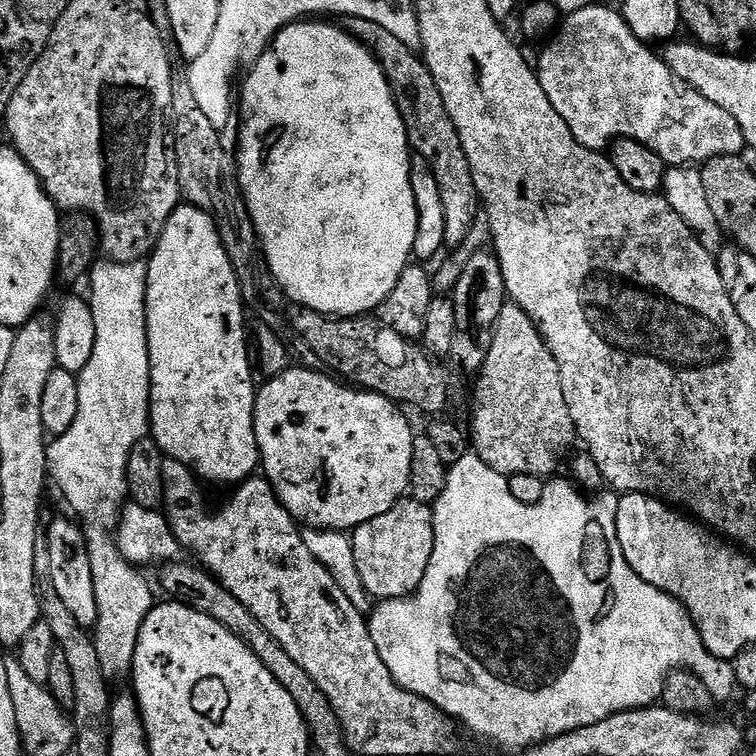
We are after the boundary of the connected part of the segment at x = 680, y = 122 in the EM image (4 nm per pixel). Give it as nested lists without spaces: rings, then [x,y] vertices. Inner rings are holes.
[[[594,2],[582,10],[567,13],[552,38],[538,63],[540,85],[546,90],[546,98],[550,98],[550,106],[562,114],[562,122],[570,126],[582,146],[604,150],[617,140],[633,140],[654,150],[668,166],[700,166],[705,160],[740,156],[745,151],[744,135],[731,114],[678,80],[663,59],[636,37],[617,9],[615,12]]]

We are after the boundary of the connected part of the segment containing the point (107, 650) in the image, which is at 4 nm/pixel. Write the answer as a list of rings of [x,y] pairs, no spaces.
[[[144,260],[114,264],[93,263],[90,273],[92,296],[90,307],[94,314],[94,354],[90,362],[78,374],[78,414],[74,426],[66,434],[55,437],[48,444],[48,475],[56,483],[64,500],[76,511],[75,519],[82,525],[84,539],[88,542],[90,574],[94,574],[94,598],[96,599],[96,623],[94,643],[98,662],[109,681],[119,676],[127,677],[132,670],[134,650],[138,646],[138,634],[154,607],[152,588],[144,581],[139,567],[128,563],[116,545],[116,527],[120,525],[121,511],[129,499],[126,482],[126,462],[130,450],[150,432],[152,403],[150,402],[150,350],[146,330],[146,278],[148,266]]]

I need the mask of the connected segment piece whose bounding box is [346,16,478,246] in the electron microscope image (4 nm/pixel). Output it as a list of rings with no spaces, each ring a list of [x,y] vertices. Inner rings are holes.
[[[349,16],[346,31],[355,40],[365,44],[376,61],[384,67],[388,84],[392,87],[392,96],[406,126],[408,146],[415,155],[424,159],[438,181],[438,190],[442,193],[442,214],[446,214],[444,243],[448,246],[463,245],[478,218],[478,197],[466,150],[462,150],[462,138],[458,138],[458,130],[454,130],[454,122],[450,122],[450,114],[446,114],[446,102],[442,102],[442,94],[438,94],[438,82],[434,82],[434,74],[430,74],[417,49],[406,46],[406,42],[382,30],[382,26],[377,26],[375,22]]]

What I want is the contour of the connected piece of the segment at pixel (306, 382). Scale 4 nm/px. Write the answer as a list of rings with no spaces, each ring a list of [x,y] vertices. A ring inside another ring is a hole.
[[[297,366],[289,367],[288,371],[267,381],[257,391],[254,430],[260,451],[262,472],[268,483],[272,485],[272,489],[276,491],[280,505],[290,513],[297,525],[304,528],[324,528],[327,532],[348,532],[370,522],[370,518],[378,518],[378,514],[386,514],[386,510],[390,510],[395,504],[400,503],[402,497],[408,492],[408,483],[410,482],[410,458],[412,457],[414,429],[408,425],[407,418],[399,411],[403,412],[393,401],[387,400],[385,396],[380,396],[376,392],[361,390],[324,372],[314,372]]]

